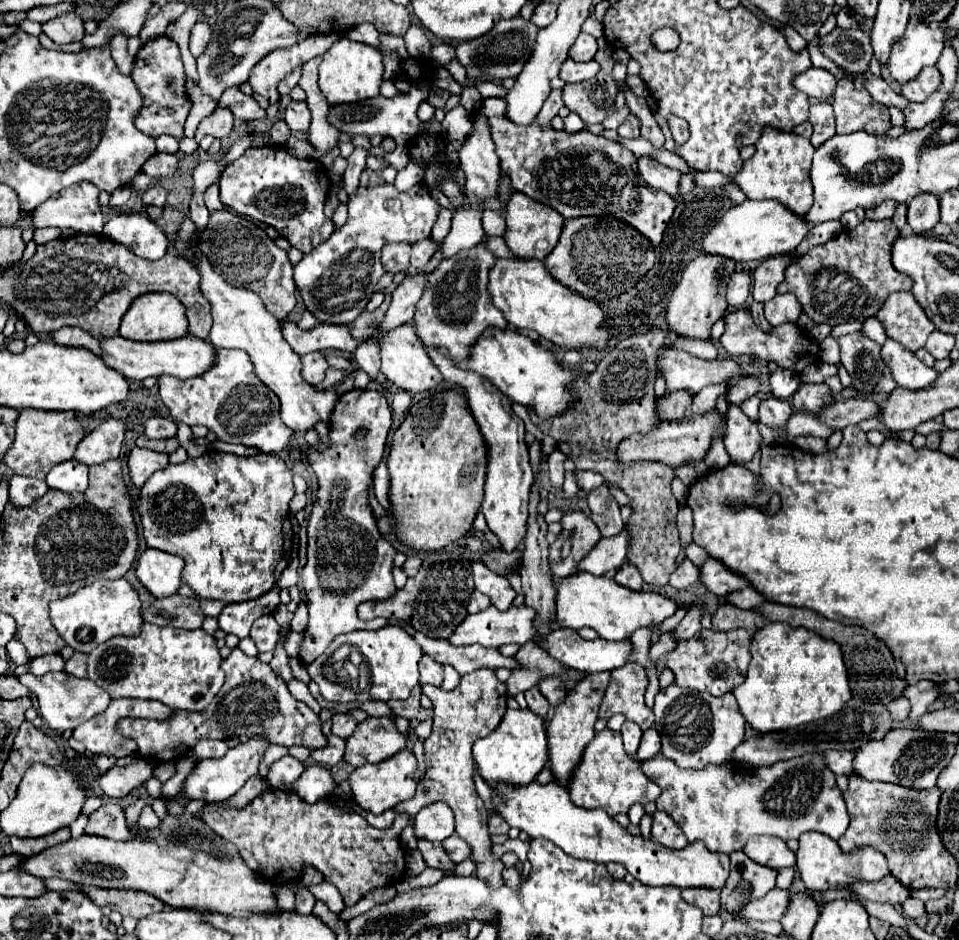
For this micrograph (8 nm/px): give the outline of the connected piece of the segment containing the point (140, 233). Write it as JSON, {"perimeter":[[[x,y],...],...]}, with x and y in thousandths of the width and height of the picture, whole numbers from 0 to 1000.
{"perimeter":[[[118,229],[109,237],[107,250],[149,276],[168,276],[174,267],[172,248],[157,233],[147,229]]]}

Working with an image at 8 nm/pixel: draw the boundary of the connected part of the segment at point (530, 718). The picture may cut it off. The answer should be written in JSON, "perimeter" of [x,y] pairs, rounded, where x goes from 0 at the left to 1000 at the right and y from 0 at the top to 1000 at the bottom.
{"perimeter":[[[529,754],[522,771],[512,782],[495,788],[493,805],[495,805],[502,829],[510,837],[514,837],[514,833],[550,835],[558,831],[560,822],[568,816],[572,807],[566,765],[554,759],[552,754]]]}

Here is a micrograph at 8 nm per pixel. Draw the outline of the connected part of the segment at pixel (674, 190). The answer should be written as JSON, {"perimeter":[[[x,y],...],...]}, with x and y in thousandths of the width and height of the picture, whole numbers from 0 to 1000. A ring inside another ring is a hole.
{"perimeter":[[[668,167],[666,169],[666,186],[679,201],[693,203],[700,210],[708,207],[708,188],[710,188],[708,182],[698,180],[677,167]]]}

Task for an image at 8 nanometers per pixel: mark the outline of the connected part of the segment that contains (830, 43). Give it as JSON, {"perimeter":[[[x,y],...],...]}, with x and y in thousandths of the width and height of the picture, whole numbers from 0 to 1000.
{"perimeter":[[[869,31],[854,44],[854,52],[860,61],[889,80],[904,76],[910,61],[906,37],[898,31]]]}

